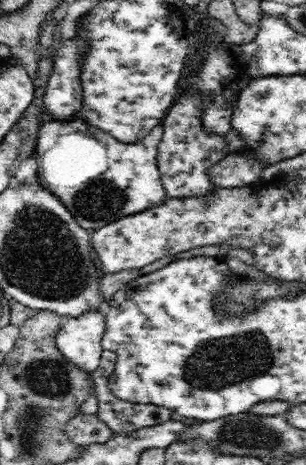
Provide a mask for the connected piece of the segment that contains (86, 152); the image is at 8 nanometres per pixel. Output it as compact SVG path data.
M55 120L38 129L35 161L41 187L54 193L83 228L101 229L125 216L159 205L166 197L157 163L162 124L155 126L139 142L123 143L101 129L89 127L85 136L99 135L99 141L87 145L67 145L67 133L77 133L75 125Z

